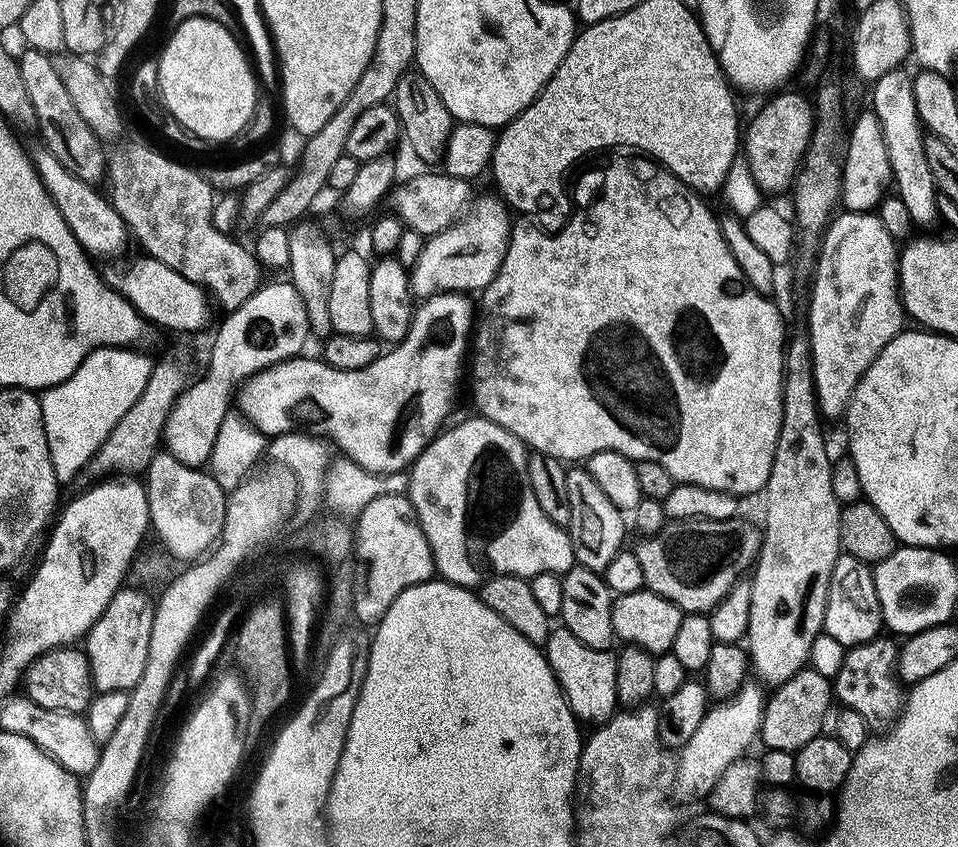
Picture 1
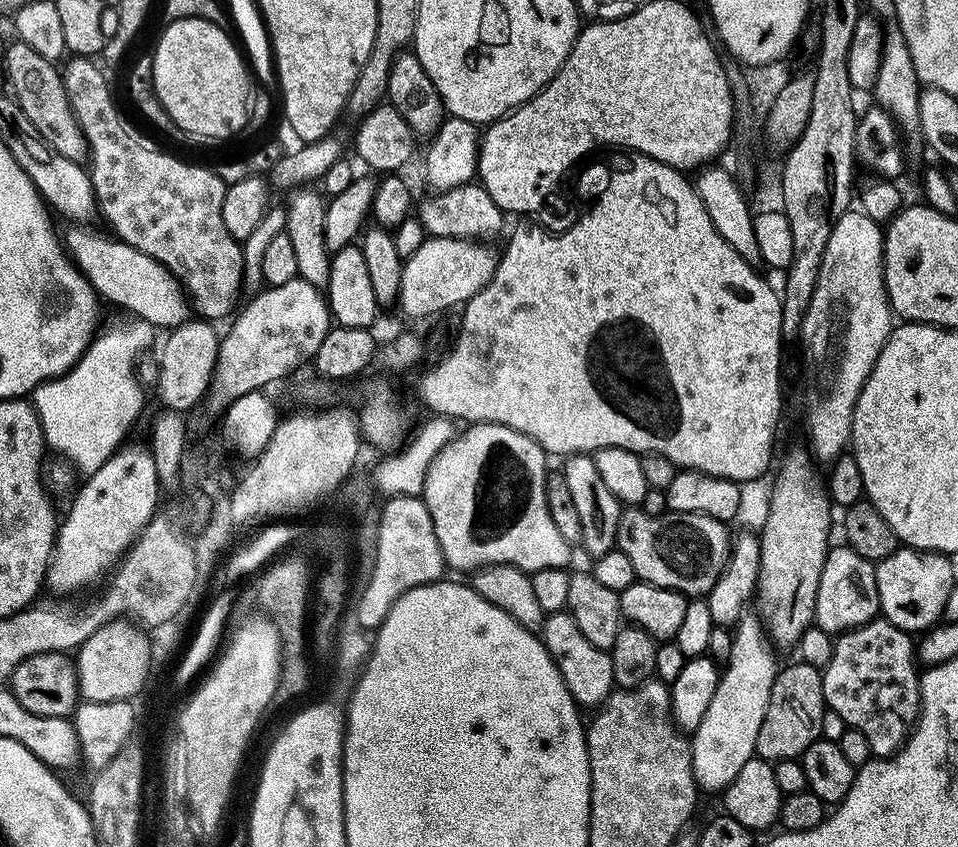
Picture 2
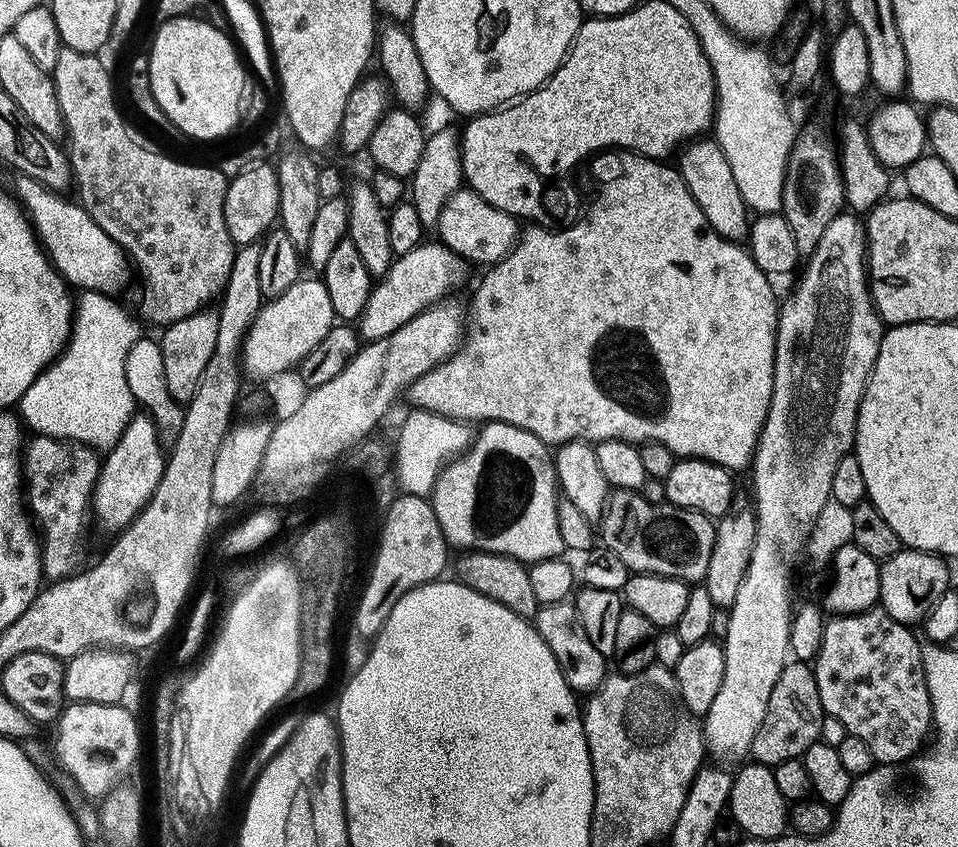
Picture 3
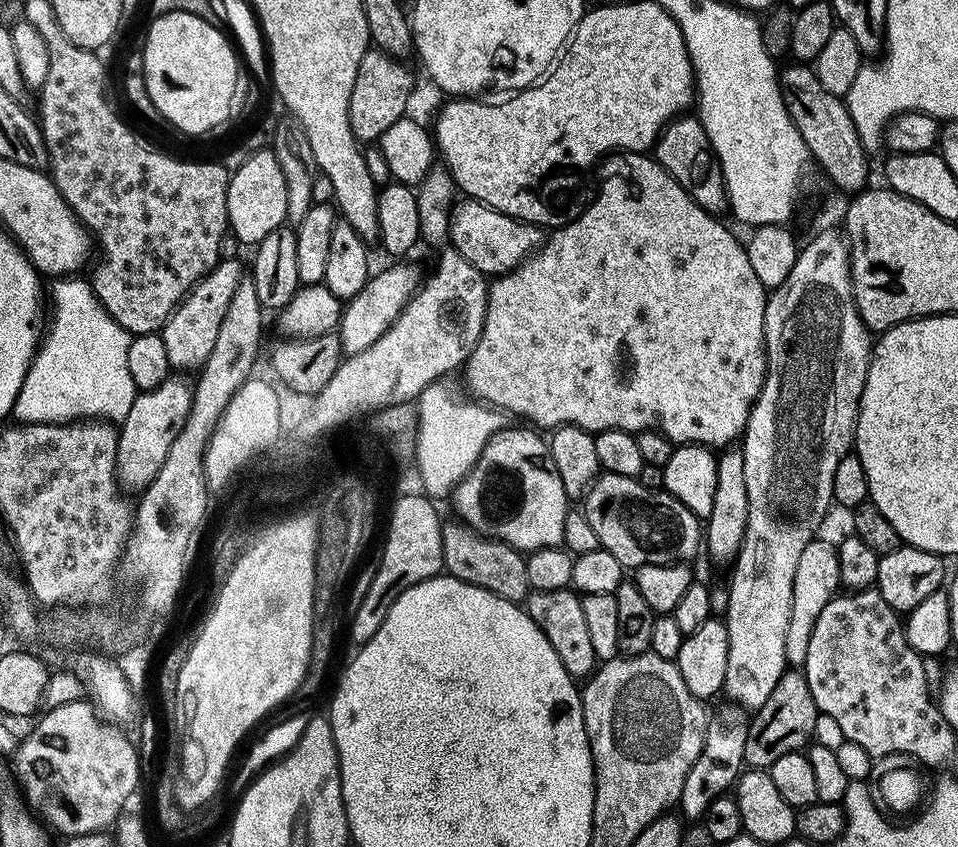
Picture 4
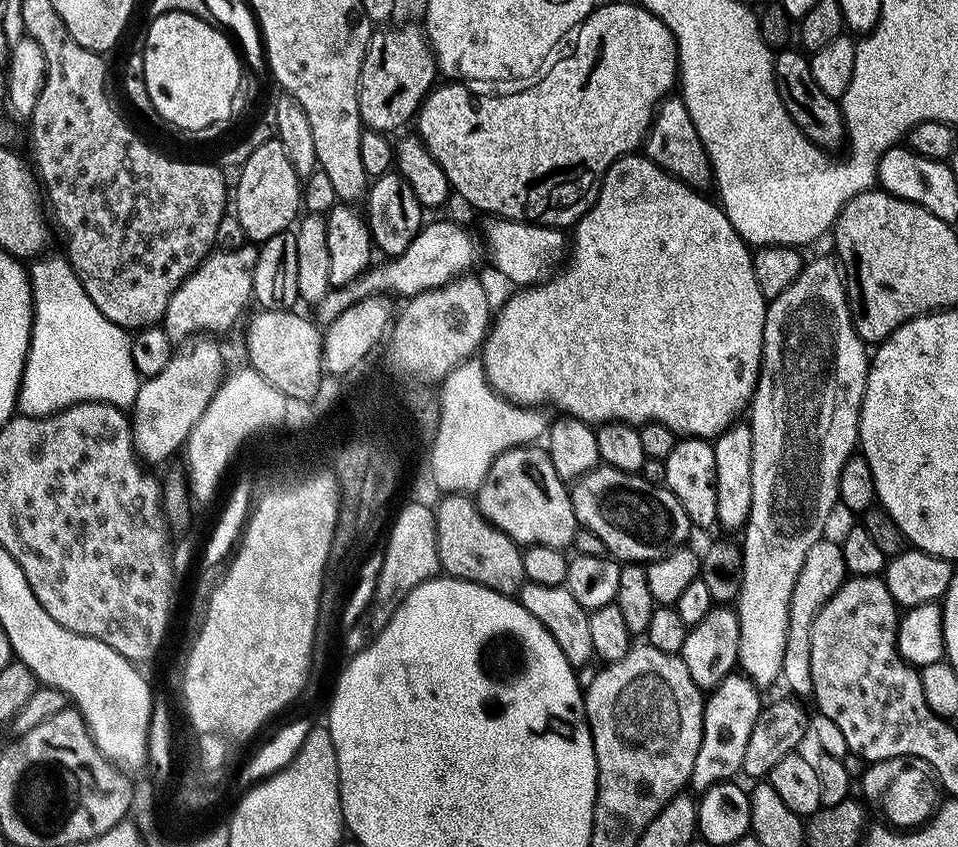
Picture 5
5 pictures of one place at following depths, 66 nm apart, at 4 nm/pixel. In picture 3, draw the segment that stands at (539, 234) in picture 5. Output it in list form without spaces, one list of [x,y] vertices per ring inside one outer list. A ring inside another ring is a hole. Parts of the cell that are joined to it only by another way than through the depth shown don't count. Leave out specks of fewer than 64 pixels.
[[[464,186],[442,206],[441,216],[434,228],[437,233],[440,232],[439,243],[445,244],[465,262],[472,263],[473,260],[476,264],[491,266],[497,264],[516,244],[518,239],[516,224],[518,225],[517,217],[490,206],[486,198]]]

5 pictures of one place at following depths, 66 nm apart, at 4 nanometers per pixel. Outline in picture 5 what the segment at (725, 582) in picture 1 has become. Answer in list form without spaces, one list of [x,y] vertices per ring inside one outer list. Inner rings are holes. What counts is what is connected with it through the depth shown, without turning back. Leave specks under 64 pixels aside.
[[[606,463],[571,485],[577,525],[593,532],[605,544],[607,555],[624,564],[647,565],[687,545],[694,525],[666,486],[646,482],[643,474],[623,472]]]

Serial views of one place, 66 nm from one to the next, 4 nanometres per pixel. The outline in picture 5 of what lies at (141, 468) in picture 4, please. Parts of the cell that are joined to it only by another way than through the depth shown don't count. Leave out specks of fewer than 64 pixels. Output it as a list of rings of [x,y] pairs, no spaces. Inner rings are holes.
[[[208,334],[191,337],[173,351],[172,357],[166,362],[162,371],[154,376],[149,376],[141,383],[136,402],[130,409],[133,446],[136,454],[145,465],[160,464],[172,455],[179,453],[184,448],[188,435],[195,423],[202,418],[206,408],[210,406],[211,399],[220,388],[226,377],[224,370],[224,352],[220,349],[219,339]]]

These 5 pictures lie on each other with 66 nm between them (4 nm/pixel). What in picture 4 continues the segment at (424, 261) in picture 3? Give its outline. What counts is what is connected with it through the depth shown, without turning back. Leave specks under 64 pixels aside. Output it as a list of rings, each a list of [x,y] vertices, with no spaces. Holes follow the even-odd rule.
[[[396,262],[393,268],[384,268],[380,273],[369,275],[366,286],[362,286],[362,290],[358,290],[355,298],[347,301],[343,305],[342,315],[338,325],[338,335],[340,338],[340,347],[345,353],[351,354],[366,350],[376,339],[386,334],[388,328],[403,313],[404,307],[411,302],[413,296],[417,293],[422,284],[420,272],[412,264],[404,264],[408,262]]]

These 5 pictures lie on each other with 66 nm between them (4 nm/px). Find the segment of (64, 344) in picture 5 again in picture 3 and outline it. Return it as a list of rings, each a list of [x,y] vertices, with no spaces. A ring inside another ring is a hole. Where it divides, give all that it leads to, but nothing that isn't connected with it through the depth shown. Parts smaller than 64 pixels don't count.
[[[102,292],[79,293],[74,304],[72,335],[64,351],[45,368],[42,374],[38,374],[30,390],[22,394],[18,405],[21,421],[33,433],[84,444],[93,450],[107,450],[115,446],[122,430],[126,430],[126,426],[132,420],[138,403],[131,396],[126,384],[126,358],[137,340],[141,339],[142,332],[128,317],[127,310],[112,300],[115,299],[111,295]]]

